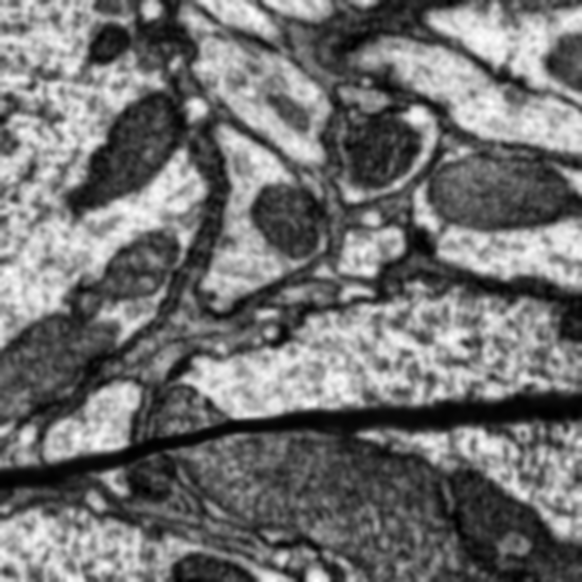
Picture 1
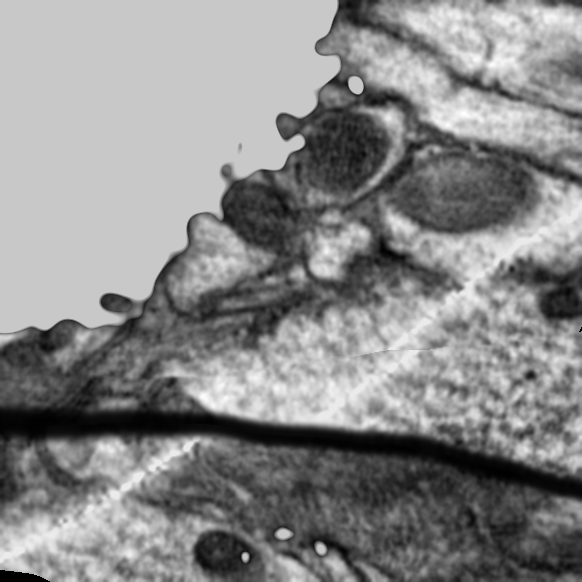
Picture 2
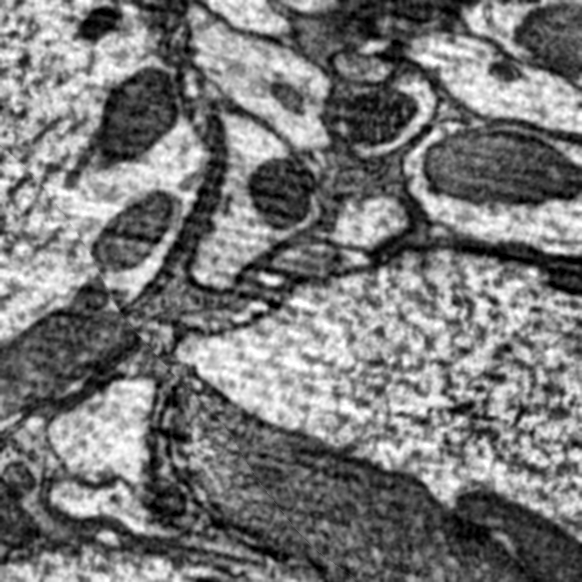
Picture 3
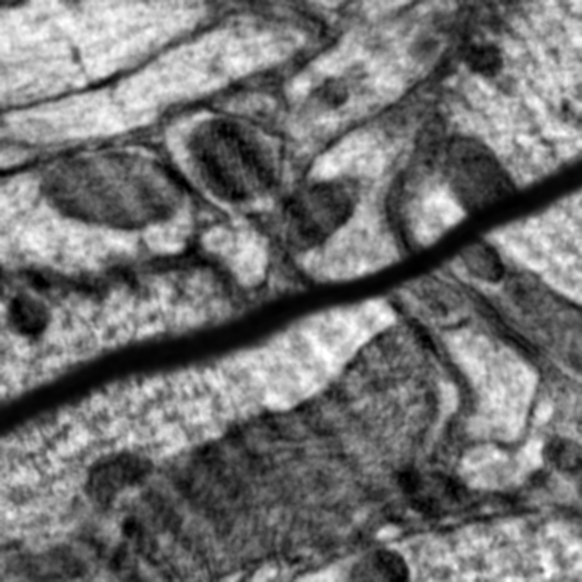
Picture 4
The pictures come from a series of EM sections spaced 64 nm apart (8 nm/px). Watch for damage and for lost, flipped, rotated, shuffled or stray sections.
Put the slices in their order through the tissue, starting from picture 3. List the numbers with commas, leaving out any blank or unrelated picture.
3, 1, 2, 4

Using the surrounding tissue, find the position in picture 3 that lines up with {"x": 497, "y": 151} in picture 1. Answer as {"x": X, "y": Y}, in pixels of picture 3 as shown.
{"x": 485, "y": 124}

